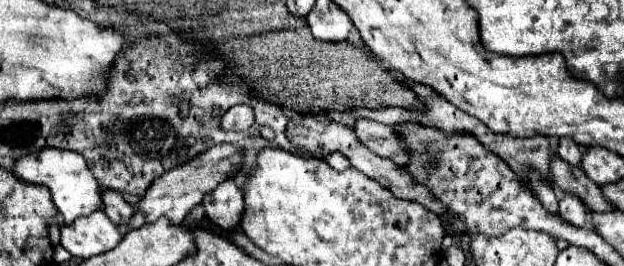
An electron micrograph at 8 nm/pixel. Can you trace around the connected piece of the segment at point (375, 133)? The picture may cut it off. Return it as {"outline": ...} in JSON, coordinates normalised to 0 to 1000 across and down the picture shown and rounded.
{"outline":[[[574,451],[564,481],[574,511],[574,526],[593,556],[599,579],[622,594],[628,609],[635,609],[638,624],[647,624],[657,609],[657,564],[651,556],[651,541],[641,526],[638,496],[625,474],[596,459],[596,451]]]}

